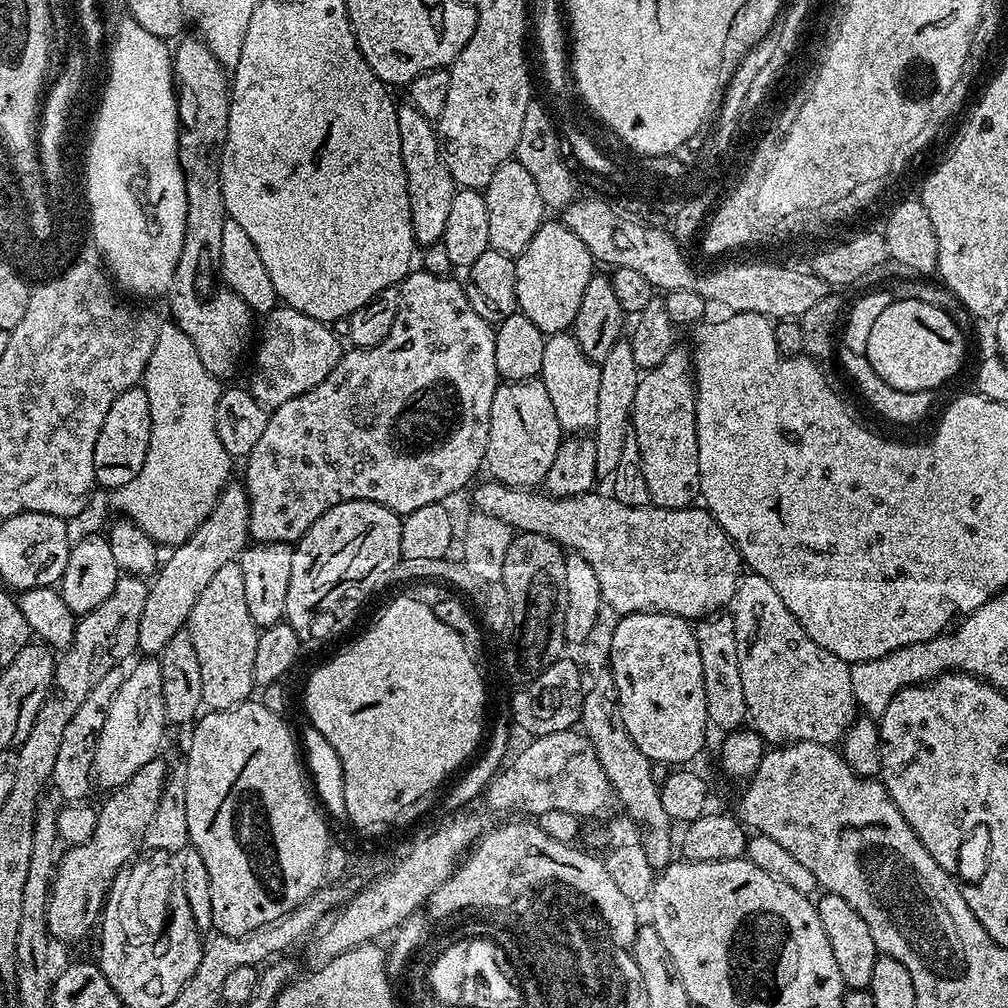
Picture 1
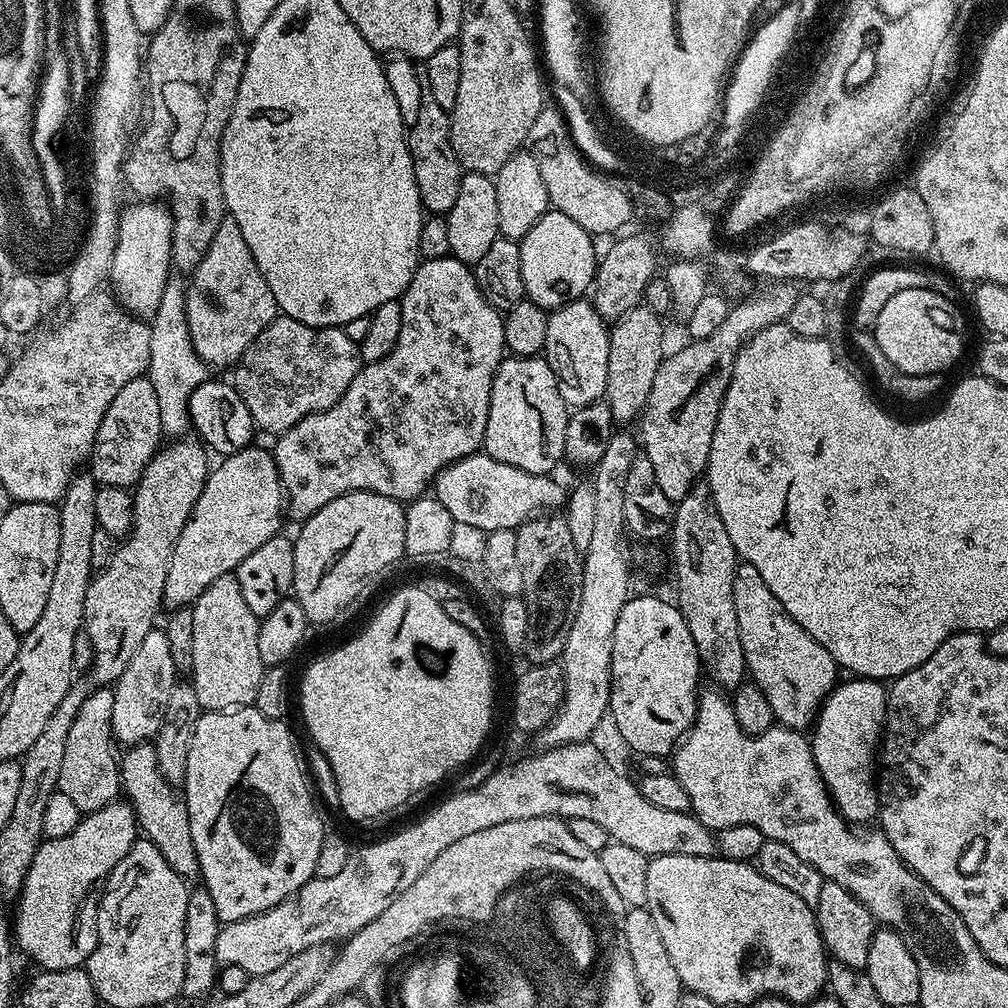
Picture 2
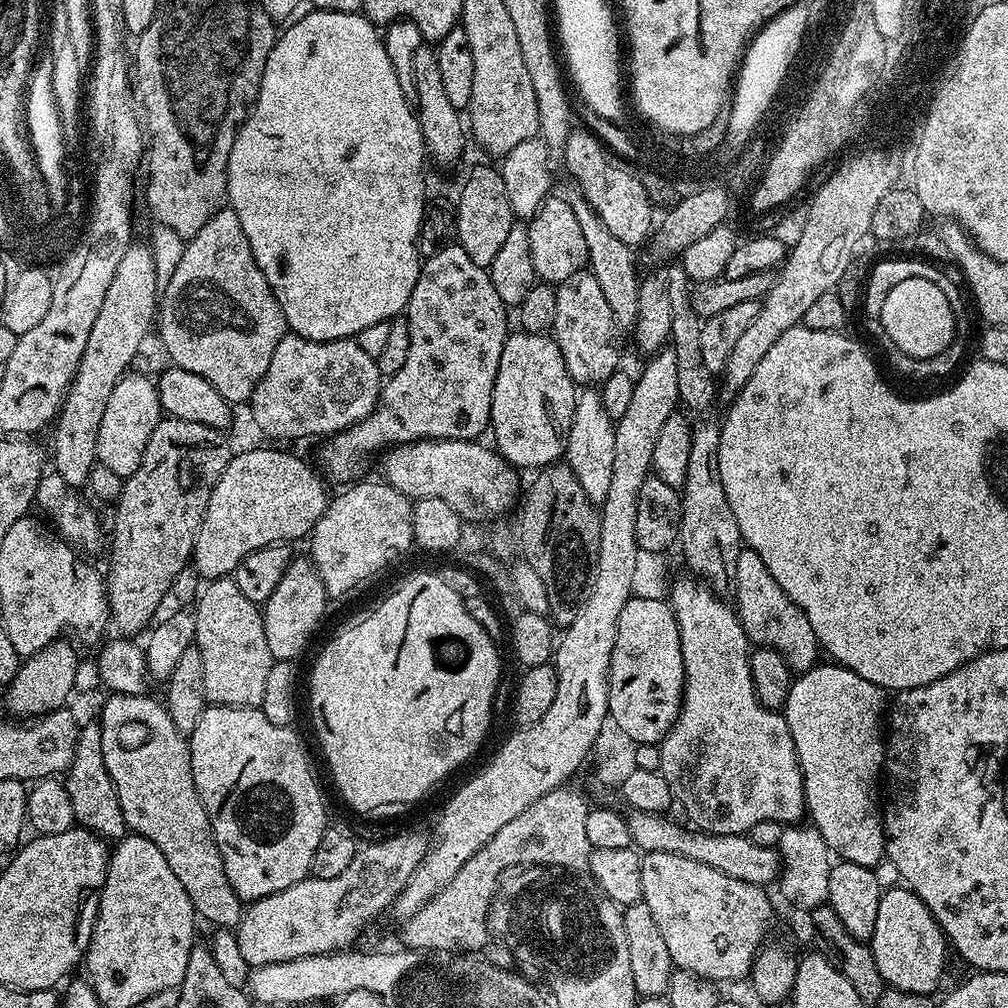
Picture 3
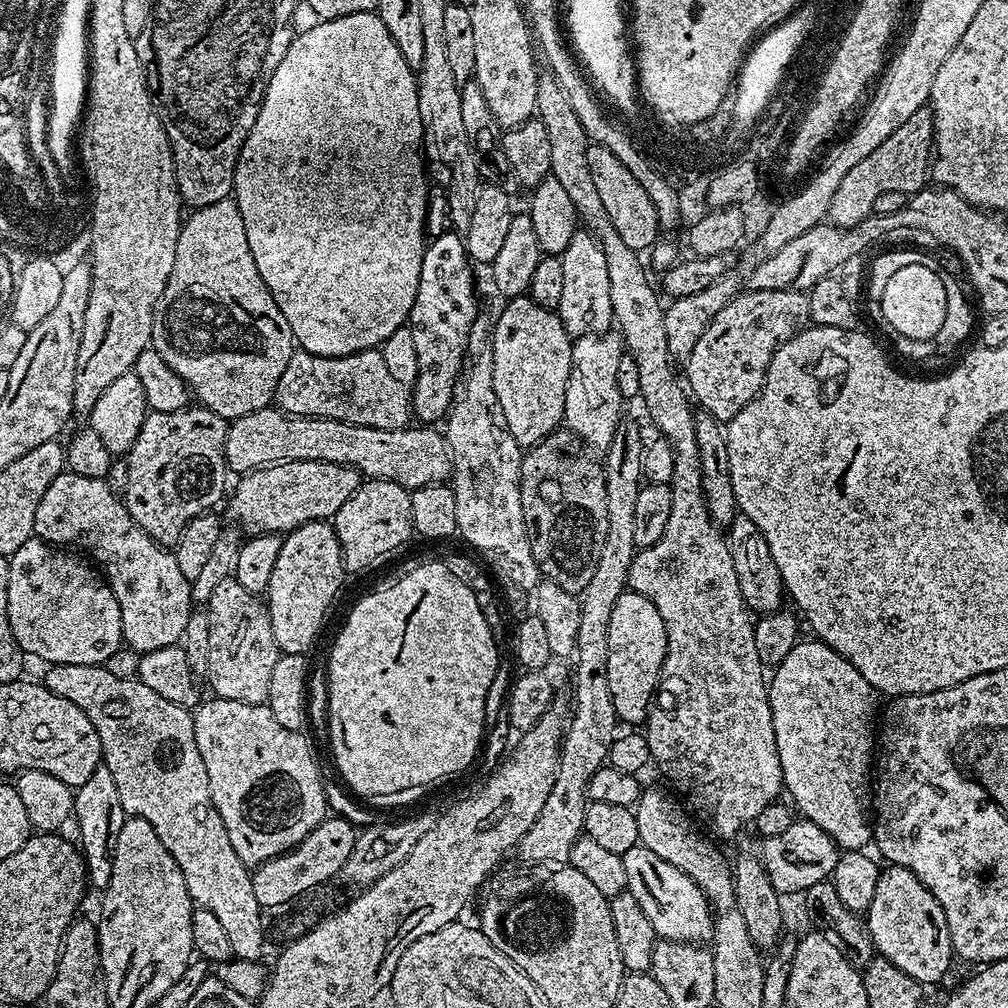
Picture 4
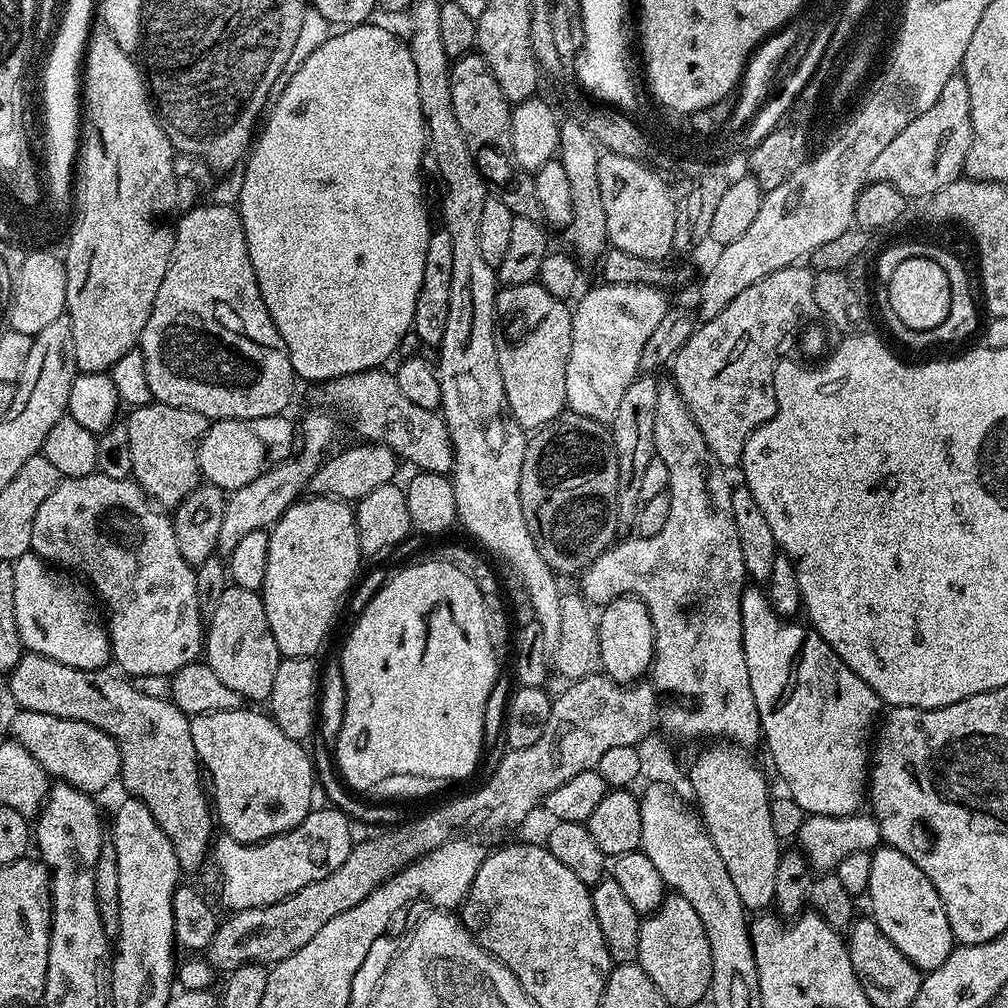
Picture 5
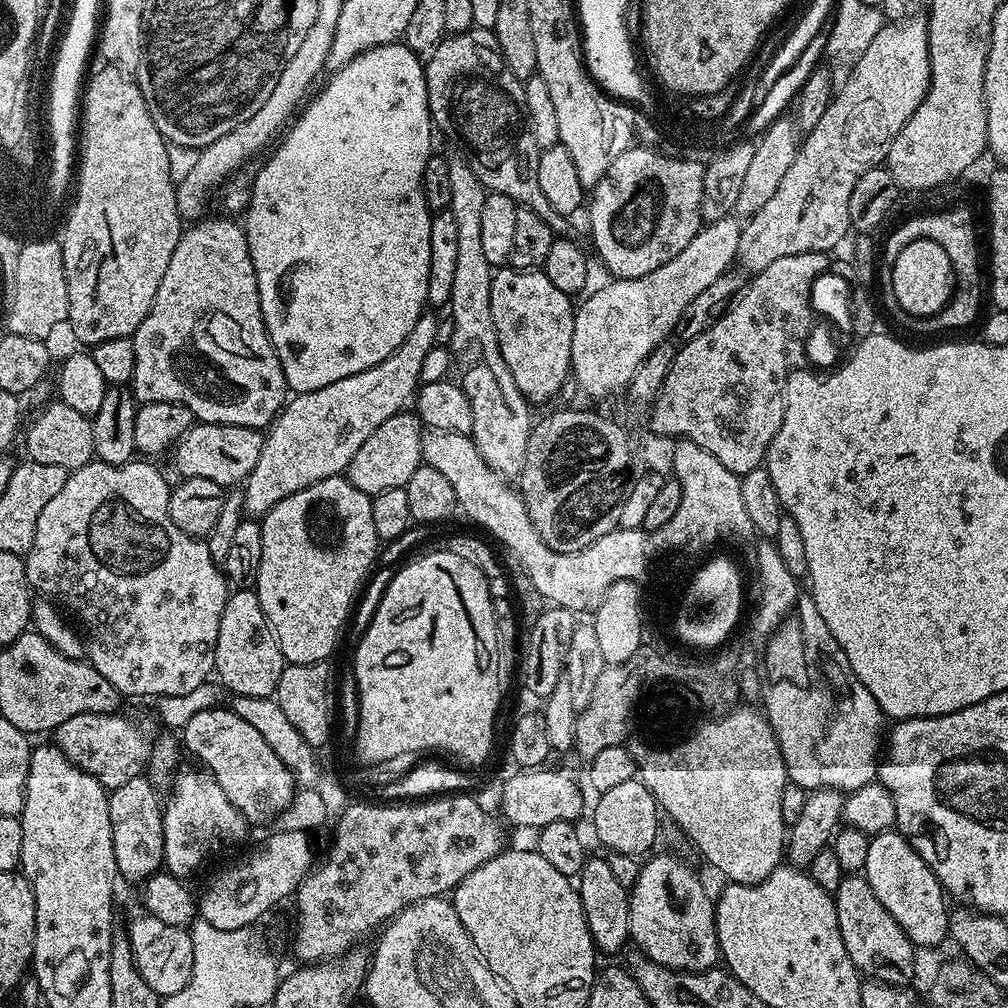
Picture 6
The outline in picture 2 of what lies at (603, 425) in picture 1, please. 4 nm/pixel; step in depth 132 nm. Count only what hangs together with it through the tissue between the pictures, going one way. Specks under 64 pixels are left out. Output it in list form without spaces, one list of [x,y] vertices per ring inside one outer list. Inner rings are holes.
[[[640,304],[615,321],[609,331],[611,340],[604,402],[610,406],[615,423],[633,423],[648,403],[650,388],[666,352],[662,322],[657,313]]]

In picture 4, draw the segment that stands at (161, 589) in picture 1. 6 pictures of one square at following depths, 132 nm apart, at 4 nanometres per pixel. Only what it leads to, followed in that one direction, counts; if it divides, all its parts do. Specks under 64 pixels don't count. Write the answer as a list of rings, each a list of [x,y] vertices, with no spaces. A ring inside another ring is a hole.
[[[286,462],[256,468],[239,477],[236,489],[227,497],[228,516],[240,520],[249,537],[287,534],[312,520],[327,521],[359,490],[362,477],[346,464]]]

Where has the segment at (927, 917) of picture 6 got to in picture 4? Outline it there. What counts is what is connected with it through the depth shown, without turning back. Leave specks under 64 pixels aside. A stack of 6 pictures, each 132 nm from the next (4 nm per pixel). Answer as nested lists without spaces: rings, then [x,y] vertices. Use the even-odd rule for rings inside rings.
[[[888,866],[881,871],[874,902],[870,902],[866,913],[866,923],[873,949],[922,986],[938,983],[954,961],[942,906],[938,906],[934,894],[922,886],[920,879],[905,868]]]

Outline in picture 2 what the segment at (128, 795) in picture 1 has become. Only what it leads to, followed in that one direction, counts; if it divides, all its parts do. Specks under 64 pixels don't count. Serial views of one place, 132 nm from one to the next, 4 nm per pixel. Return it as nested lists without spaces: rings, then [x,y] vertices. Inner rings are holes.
[[[117,798],[102,810],[89,812],[65,836],[45,839],[30,862],[26,882],[22,886],[14,908],[14,944],[33,960],[37,969],[70,970],[87,965],[90,954],[96,949],[96,922],[100,893],[108,875],[128,856],[132,843],[138,838],[138,825],[132,805]]]

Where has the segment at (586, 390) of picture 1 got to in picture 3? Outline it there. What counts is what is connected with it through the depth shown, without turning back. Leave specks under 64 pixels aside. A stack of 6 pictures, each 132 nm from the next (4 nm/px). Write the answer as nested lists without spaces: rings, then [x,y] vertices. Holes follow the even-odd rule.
[[[591,271],[576,272],[556,288],[558,314],[554,314],[552,332],[556,345],[562,350],[566,370],[580,386],[596,386],[621,367],[620,340],[616,319]]]

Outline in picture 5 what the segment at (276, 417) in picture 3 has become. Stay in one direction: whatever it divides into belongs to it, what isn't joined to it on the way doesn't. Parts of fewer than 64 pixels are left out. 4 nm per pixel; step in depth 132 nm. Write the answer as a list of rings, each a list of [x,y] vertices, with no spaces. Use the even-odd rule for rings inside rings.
[[[367,368],[364,372],[355,372],[325,380],[316,392],[317,405],[341,412],[352,419],[357,437],[373,444],[384,444],[396,453],[401,461],[409,460],[422,472],[451,473],[453,466],[452,439],[443,415],[439,411],[422,410],[414,406],[410,398],[398,390],[398,382],[391,371],[380,368]]]

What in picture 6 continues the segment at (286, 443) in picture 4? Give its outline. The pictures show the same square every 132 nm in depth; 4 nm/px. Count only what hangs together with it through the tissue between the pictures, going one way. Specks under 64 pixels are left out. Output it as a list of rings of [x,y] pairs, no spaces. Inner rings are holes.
[[[200,422],[189,428],[175,445],[176,468],[184,478],[210,478],[210,482],[221,486],[239,485],[247,481],[248,475],[254,470],[263,445],[264,436],[257,429],[243,428],[237,424]]]

